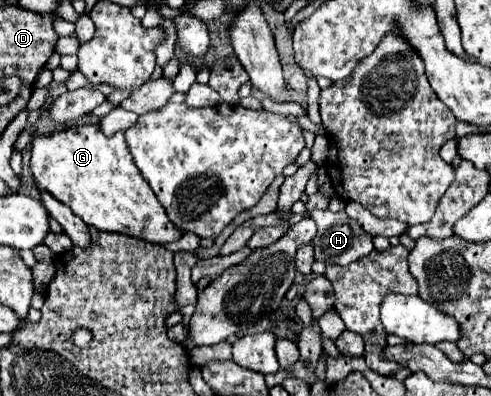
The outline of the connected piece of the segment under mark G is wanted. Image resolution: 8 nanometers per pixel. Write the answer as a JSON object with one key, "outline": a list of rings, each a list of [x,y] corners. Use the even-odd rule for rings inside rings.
{"outline":[[[76,125],[60,133],[54,133],[52,137],[38,137],[32,143],[30,169],[38,181],[38,189],[48,191],[52,197],[68,205],[72,213],[76,213],[84,223],[94,225],[100,231],[124,233],[124,235],[138,237],[148,243],[160,243],[160,245],[178,241],[184,235],[180,233],[180,229],[176,229],[176,225],[172,225],[172,221],[168,221],[164,207],[160,205],[160,201],[156,201],[156,195],[152,193],[144,177],[140,177],[140,171],[136,169],[136,163],[132,161],[132,155],[128,153],[128,143],[124,133],[104,137],[98,125]]]}

